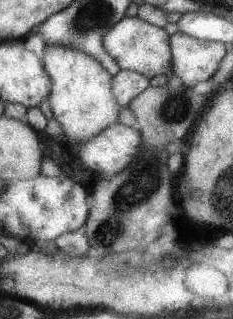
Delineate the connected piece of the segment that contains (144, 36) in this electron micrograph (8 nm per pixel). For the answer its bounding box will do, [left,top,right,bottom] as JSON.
[101,17,170,80]

